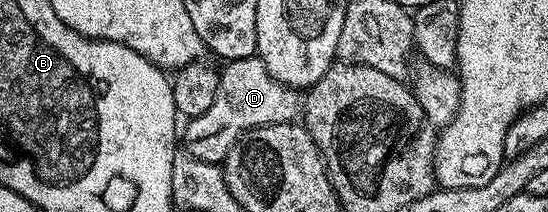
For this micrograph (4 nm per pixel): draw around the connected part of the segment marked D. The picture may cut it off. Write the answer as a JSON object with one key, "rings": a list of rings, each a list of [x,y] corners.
{"rings":[[[260,56],[230,60],[220,69],[219,90],[215,102],[201,116],[194,116],[184,125],[183,140],[189,143],[188,155],[203,162],[221,164],[244,132],[265,124],[292,124],[302,115],[303,96],[298,89],[279,82],[267,70]]]}

